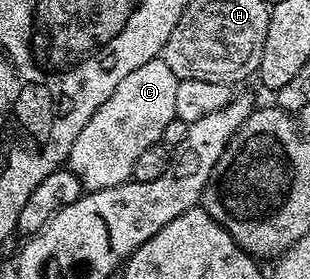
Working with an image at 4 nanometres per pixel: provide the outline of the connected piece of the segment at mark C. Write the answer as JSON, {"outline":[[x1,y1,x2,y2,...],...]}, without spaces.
{"outline":[[161,56,154,57,144,67,136,67,124,79,120,79,120,87,84,123,84,131,76,135,76,143,72,143,72,149,68,158,68,168,80,179,83,190,107,189,123,185,132,178,132,167,136,167,136,158,145,149,159,144,164,135,164,126,172,123,176,111,176,87,180,78,168,67,168,63,162,61]]}

